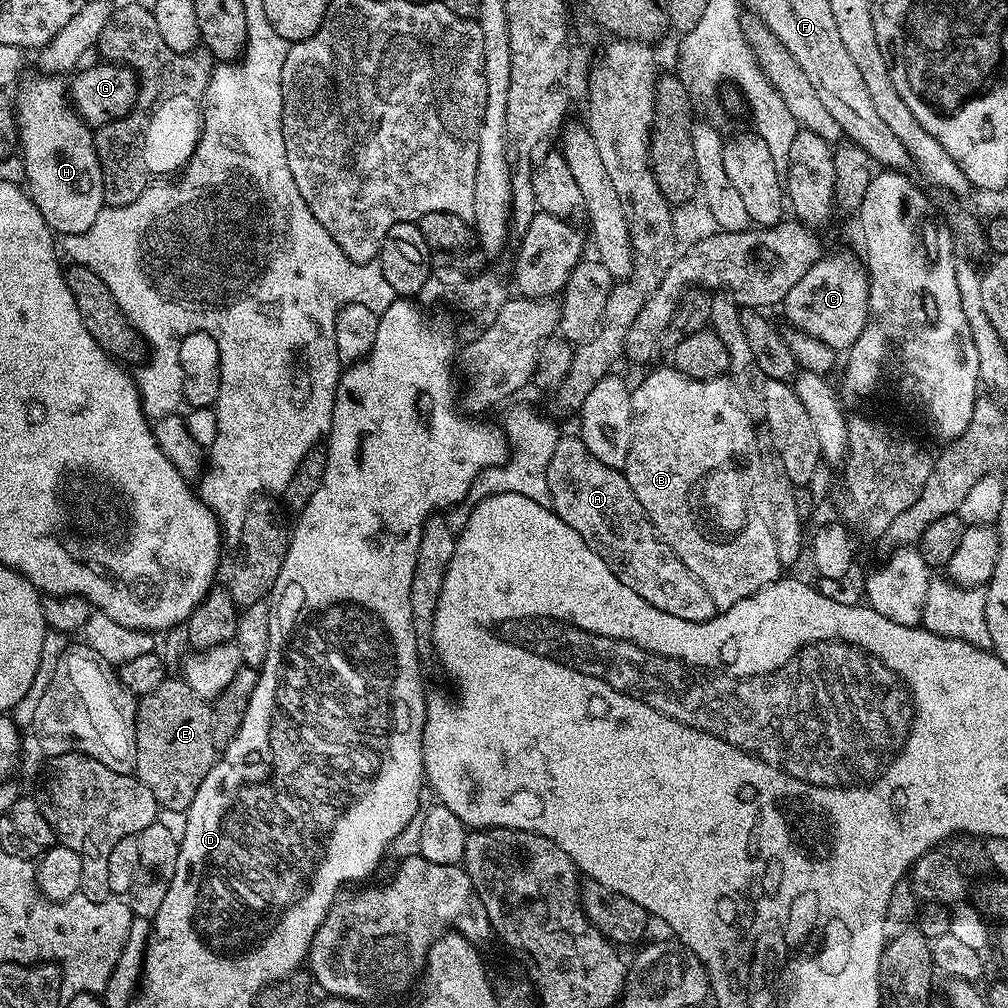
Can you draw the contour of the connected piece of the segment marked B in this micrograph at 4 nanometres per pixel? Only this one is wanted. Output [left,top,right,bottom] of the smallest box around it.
[623,366,782,610]

